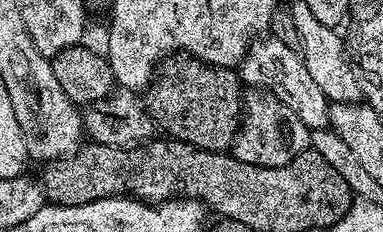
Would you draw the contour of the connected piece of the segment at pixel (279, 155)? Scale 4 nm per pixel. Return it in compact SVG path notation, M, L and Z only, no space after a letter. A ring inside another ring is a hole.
M268 91L256 92L257 103L248 104L243 118L240 120L237 136L233 139L232 155L239 161L247 161L247 165L263 165L264 167L278 167L287 165L299 153L310 150L311 132L283 101L279 101Z

